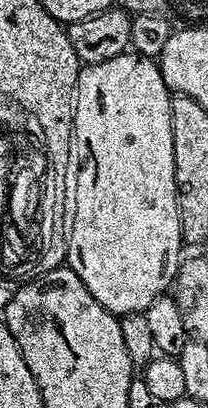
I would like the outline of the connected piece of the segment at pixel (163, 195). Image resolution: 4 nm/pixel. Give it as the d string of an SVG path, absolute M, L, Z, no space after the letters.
M135 51L119 53L114 59L106 59L102 63L84 65L76 80L76 100L72 110L72 137L74 149L80 152L80 166L76 169L76 210L70 213L70 228L66 233L68 252L67 268L72 269L82 283L86 283L86 291L106 307L106 311L123 315L125 313L143 313L151 305L165 296L178 277L179 265L182 260L182 238L180 235L180 212L176 198L176 176L174 175L174 135L170 127L170 107L173 94L166 87L160 74L160 66L153 58L140 56Z

